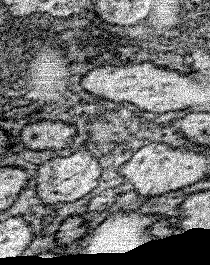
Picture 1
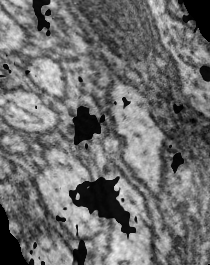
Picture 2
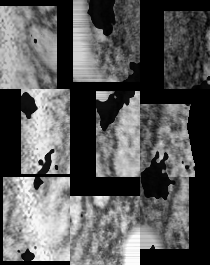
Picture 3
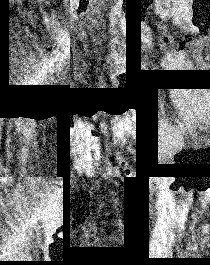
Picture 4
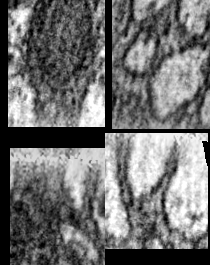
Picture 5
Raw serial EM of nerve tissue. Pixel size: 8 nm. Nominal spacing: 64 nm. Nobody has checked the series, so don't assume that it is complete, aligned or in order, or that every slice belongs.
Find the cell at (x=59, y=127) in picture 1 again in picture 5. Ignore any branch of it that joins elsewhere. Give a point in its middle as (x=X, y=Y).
(x=140, y=52)

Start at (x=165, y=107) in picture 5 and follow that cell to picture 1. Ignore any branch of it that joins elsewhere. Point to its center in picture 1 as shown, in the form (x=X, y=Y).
(x=66, y=180)

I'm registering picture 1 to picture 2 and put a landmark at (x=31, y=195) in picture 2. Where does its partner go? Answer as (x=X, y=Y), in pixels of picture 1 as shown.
(x=145, y=210)

